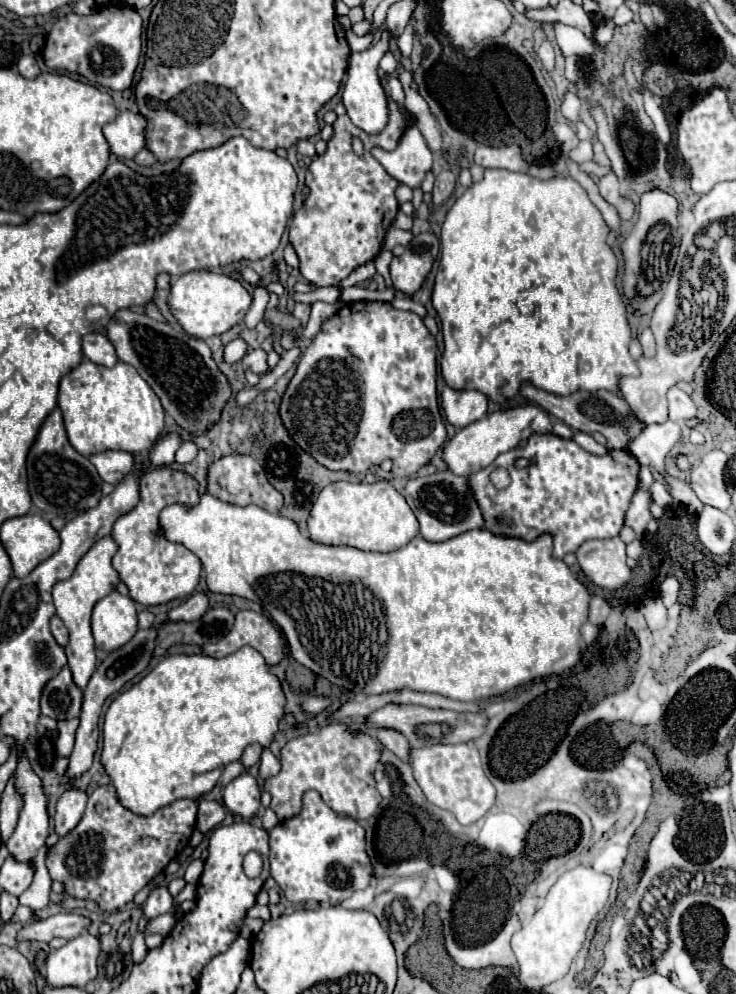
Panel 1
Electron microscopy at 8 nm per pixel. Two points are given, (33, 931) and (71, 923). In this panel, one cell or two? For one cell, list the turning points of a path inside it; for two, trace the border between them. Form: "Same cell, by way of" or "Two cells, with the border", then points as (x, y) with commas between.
Same cell, by way of (52, 922)

